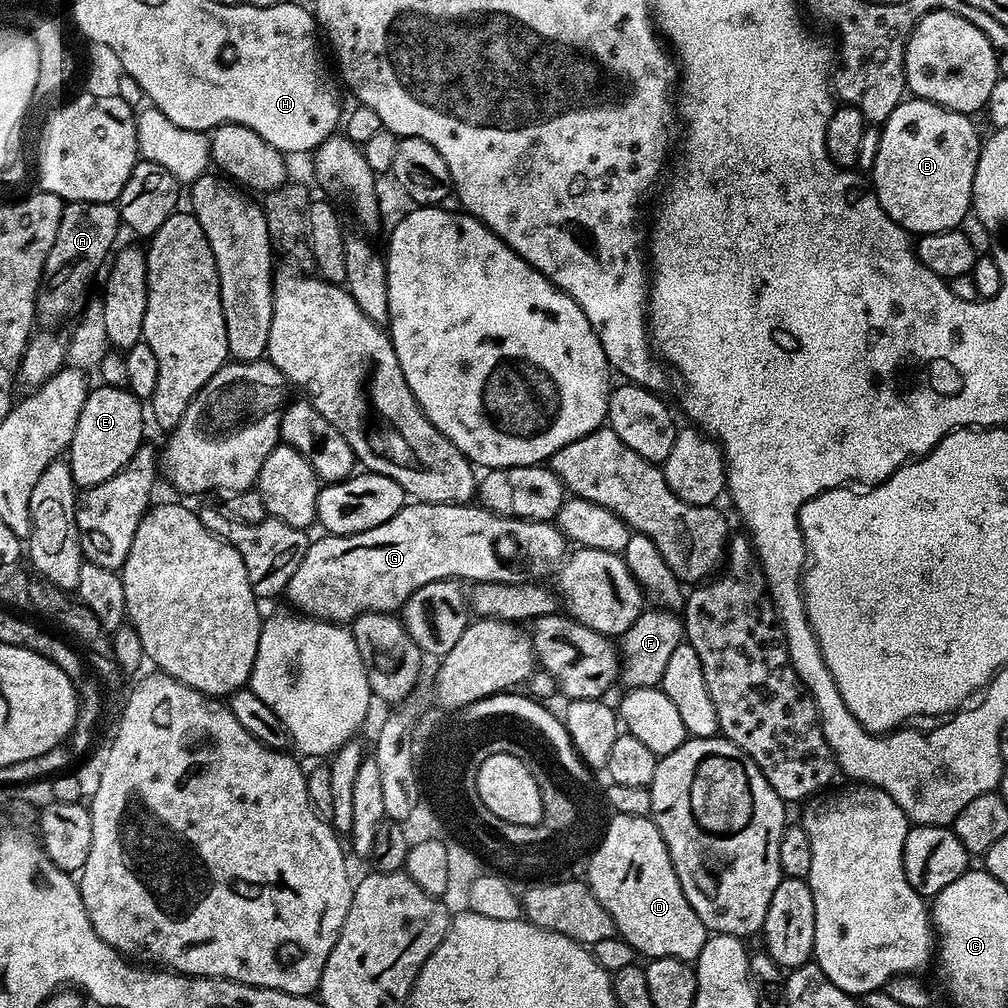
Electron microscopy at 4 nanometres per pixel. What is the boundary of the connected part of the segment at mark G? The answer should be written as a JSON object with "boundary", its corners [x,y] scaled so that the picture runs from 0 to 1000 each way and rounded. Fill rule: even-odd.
{"boundary":[[[416,498],[402,499],[399,506],[395,506],[395,510],[391,510],[391,514],[387,514],[387,518],[383,518],[379,522],[371,522],[371,526],[359,526],[359,530],[347,530],[346,532],[327,532],[318,531],[318,536],[311,535],[306,542],[304,554],[300,554],[300,562],[296,562],[296,565],[292,569],[292,573],[288,573],[284,584],[284,592],[291,599],[295,608],[308,611],[311,615],[324,615],[327,619],[344,620],[346,617],[358,611],[360,607],[388,607],[400,604],[401,599],[407,592],[419,581],[423,581],[427,577],[435,577],[436,575],[451,575],[471,577],[498,577],[499,579],[523,579],[525,577],[535,576],[540,570],[547,568],[556,563],[562,551],[562,537],[560,531],[556,529],[551,519],[542,516],[515,516],[514,514],[506,514],[505,512],[495,512],[484,507],[479,502],[471,502],[468,504],[467,499],[462,500],[418,500]]]}

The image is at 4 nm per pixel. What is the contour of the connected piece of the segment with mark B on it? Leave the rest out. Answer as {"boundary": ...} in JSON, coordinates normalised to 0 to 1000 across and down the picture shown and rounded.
{"boundary":[[[898,97],[873,127],[873,144],[863,170],[863,182],[869,188],[875,208],[879,208],[879,212],[898,230],[942,230],[951,227],[955,223],[952,221],[962,214],[966,173],[974,146],[974,135],[968,132],[964,119],[963,114],[943,111],[922,99]]]}

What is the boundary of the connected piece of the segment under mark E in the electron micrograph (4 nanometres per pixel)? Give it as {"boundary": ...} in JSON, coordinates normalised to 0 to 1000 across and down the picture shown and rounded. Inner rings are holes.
{"boundary":[[[92,384],[87,390],[81,411],[77,411],[71,442],[65,449],[67,461],[71,463],[71,473],[79,486],[105,478],[105,474],[126,464],[129,454],[133,454],[145,437],[145,405],[141,398],[126,385],[98,384]]]}

